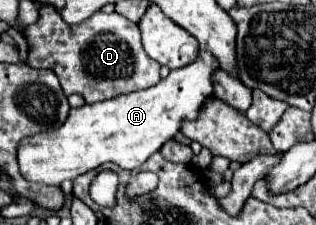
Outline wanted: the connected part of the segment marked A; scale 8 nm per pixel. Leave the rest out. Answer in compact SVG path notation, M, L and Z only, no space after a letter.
M199 51L193 63L173 69L167 79L161 79L149 89L71 109L67 123L55 133L39 133L23 141L25 147L19 147L21 175L27 181L59 185L103 163L115 163L127 171L141 167L149 155L159 151L163 143L181 131L183 121L195 121L203 103L215 97L213 73L217 69L219 61L209 51Z

